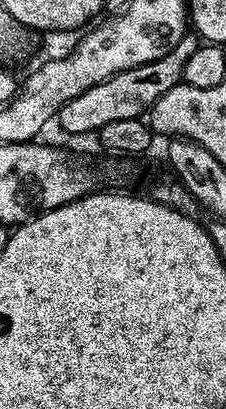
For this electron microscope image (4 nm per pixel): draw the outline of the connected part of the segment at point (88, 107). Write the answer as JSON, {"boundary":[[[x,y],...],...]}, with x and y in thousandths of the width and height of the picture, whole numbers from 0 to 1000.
{"boundary":[[[832,76],[814,81],[810,93],[712,144],[677,154],[642,154],[624,164],[588,164],[571,174],[535,174],[341,232],[305,252],[288,252],[261,264],[252,298],[296,325],[403,325],[434,328],[447,311],[473,301],[504,301],[518,291],[628,289],[664,269],[673,257],[730,232],[774,208],[810,196],[819,154],[836,154],[836,134],[872,125],[889,108],[889,93],[876,81]]]}

